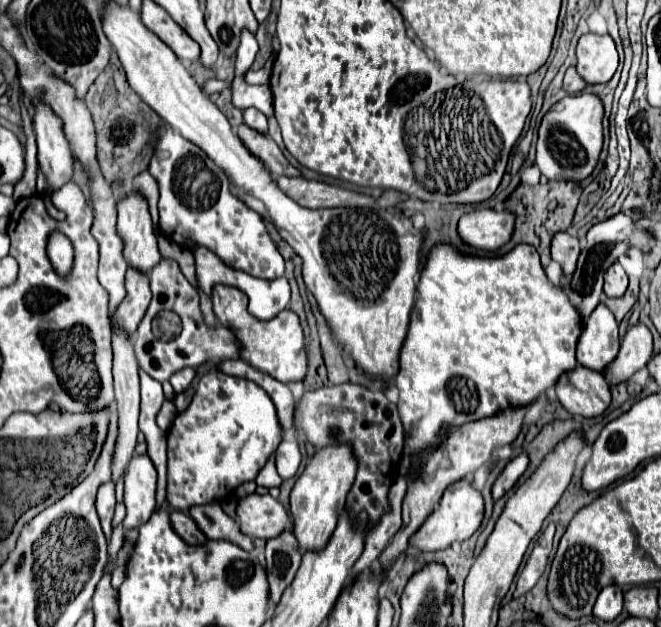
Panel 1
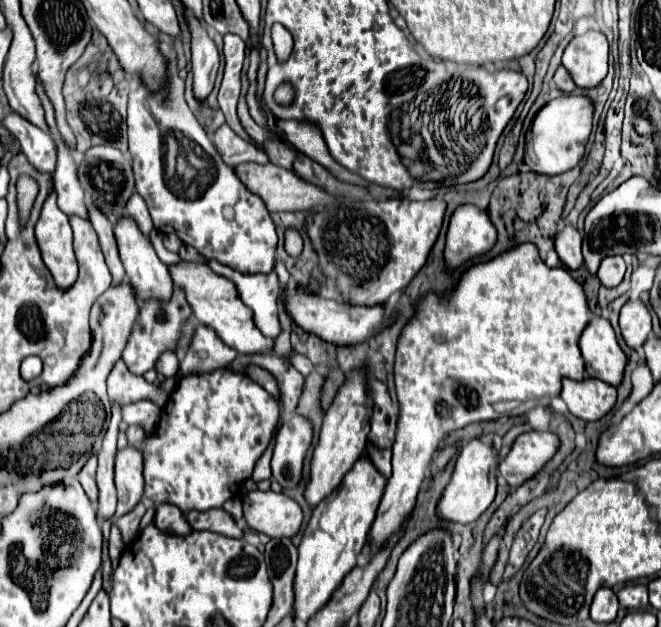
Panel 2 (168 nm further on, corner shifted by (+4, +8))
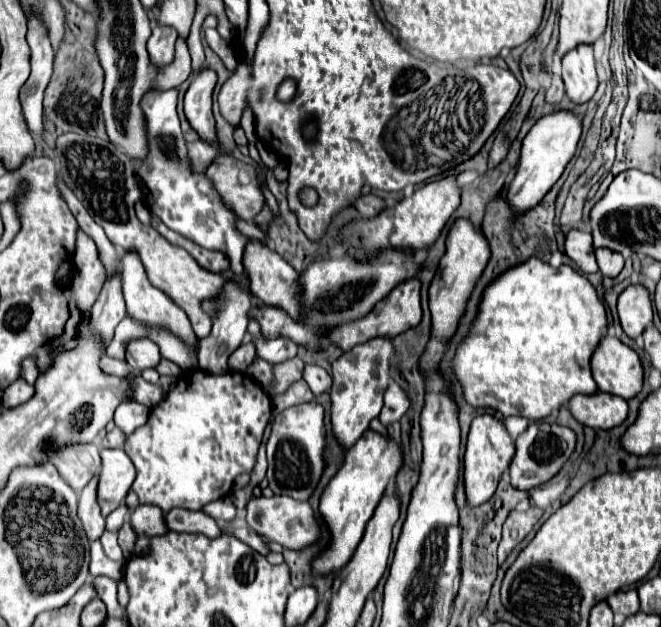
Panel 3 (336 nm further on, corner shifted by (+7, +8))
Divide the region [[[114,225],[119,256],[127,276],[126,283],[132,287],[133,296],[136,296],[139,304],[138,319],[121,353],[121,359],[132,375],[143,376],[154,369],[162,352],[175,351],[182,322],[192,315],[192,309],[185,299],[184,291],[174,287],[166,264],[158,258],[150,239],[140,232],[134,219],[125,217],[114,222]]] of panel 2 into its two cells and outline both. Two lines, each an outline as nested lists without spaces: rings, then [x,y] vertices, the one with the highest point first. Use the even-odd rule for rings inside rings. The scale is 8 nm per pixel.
[[[131,217],[119,219],[114,222],[114,225],[119,256],[127,276],[126,283],[129,284],[129,287],[132,287],[133,296],[136,296],[139,307],[143,307],[143,304],[151,301],[157,301],[157,303],[169,302],[175,288],[172,277],[169,275],[166,264],[158,258],[150,239],[140,232],[140,228]]]
[[[175,287],[172,299],[167,303],[151,301],[139,307],[138,319],[127,340],[121,359],[132,375],[143,376],[145,372],[154,369],[156,360],[164,351],[175,351],[176,342],[181,334],[182,322],[192,315],[192,309],[185,299],[184,291]]]

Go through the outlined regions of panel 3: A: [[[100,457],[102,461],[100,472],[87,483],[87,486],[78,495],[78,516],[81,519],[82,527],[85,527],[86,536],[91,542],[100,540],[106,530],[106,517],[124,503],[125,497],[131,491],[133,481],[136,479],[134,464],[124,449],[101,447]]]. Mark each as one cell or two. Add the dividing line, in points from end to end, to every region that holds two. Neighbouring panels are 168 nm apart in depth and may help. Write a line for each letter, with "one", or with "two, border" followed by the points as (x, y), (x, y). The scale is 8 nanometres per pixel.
A: two, border (98, 475), (96, 498), (100, 512), (105, 517)

